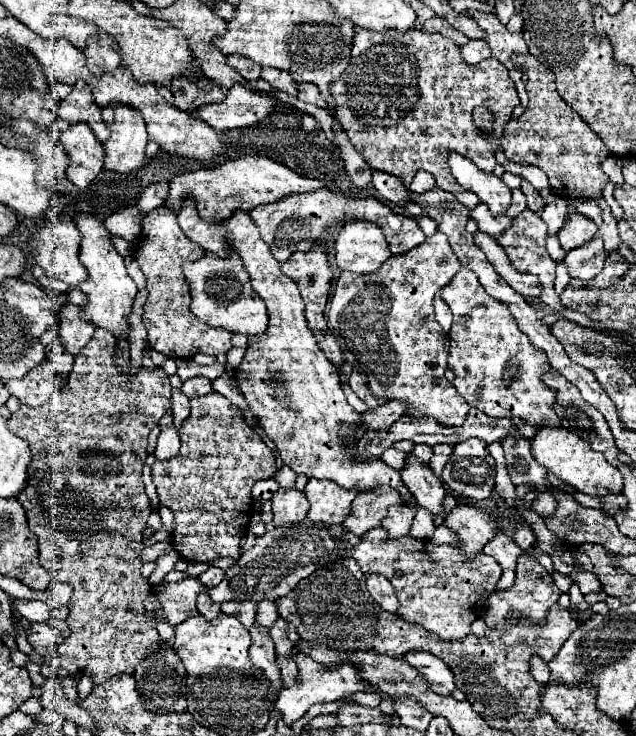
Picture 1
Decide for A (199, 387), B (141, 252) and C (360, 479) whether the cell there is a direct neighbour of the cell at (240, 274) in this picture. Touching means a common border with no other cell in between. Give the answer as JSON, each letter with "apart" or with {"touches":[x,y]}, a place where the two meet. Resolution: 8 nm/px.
{"A":"apart","B":{"touches":[191,298]},"C":{"touches":[253,291]}}

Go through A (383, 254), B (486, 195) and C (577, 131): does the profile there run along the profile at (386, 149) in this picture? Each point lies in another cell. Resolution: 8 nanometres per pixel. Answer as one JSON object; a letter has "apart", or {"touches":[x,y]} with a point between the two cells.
{"A":"apart","B":{"touches":[456,179]},"C":{"touches":[501,130]}}

